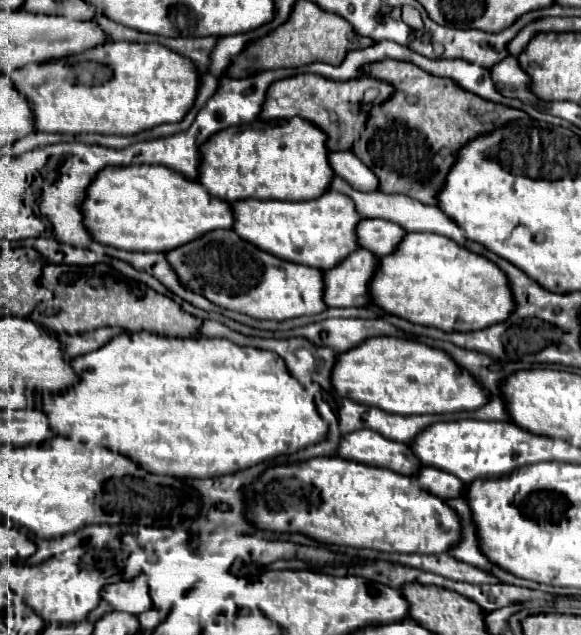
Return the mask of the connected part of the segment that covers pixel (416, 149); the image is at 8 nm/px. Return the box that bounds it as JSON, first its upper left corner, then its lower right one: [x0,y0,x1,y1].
[350,59,526,205]

